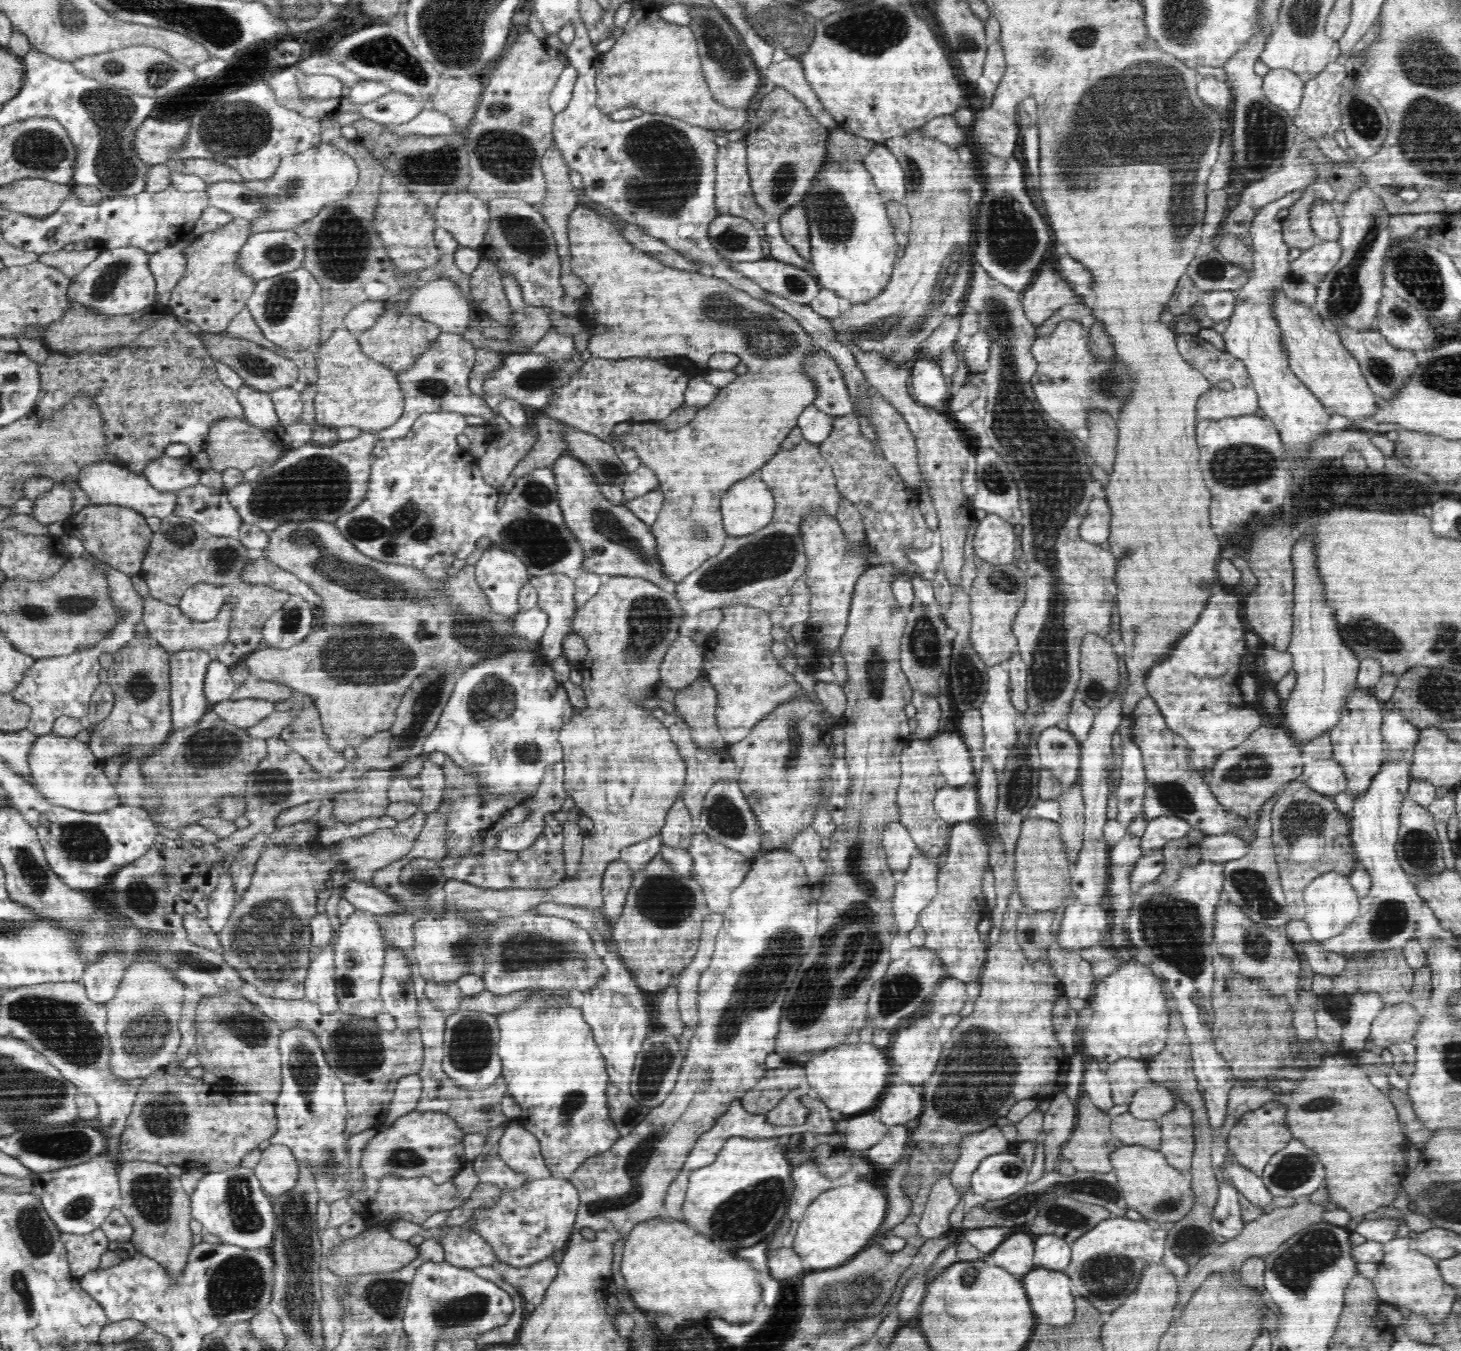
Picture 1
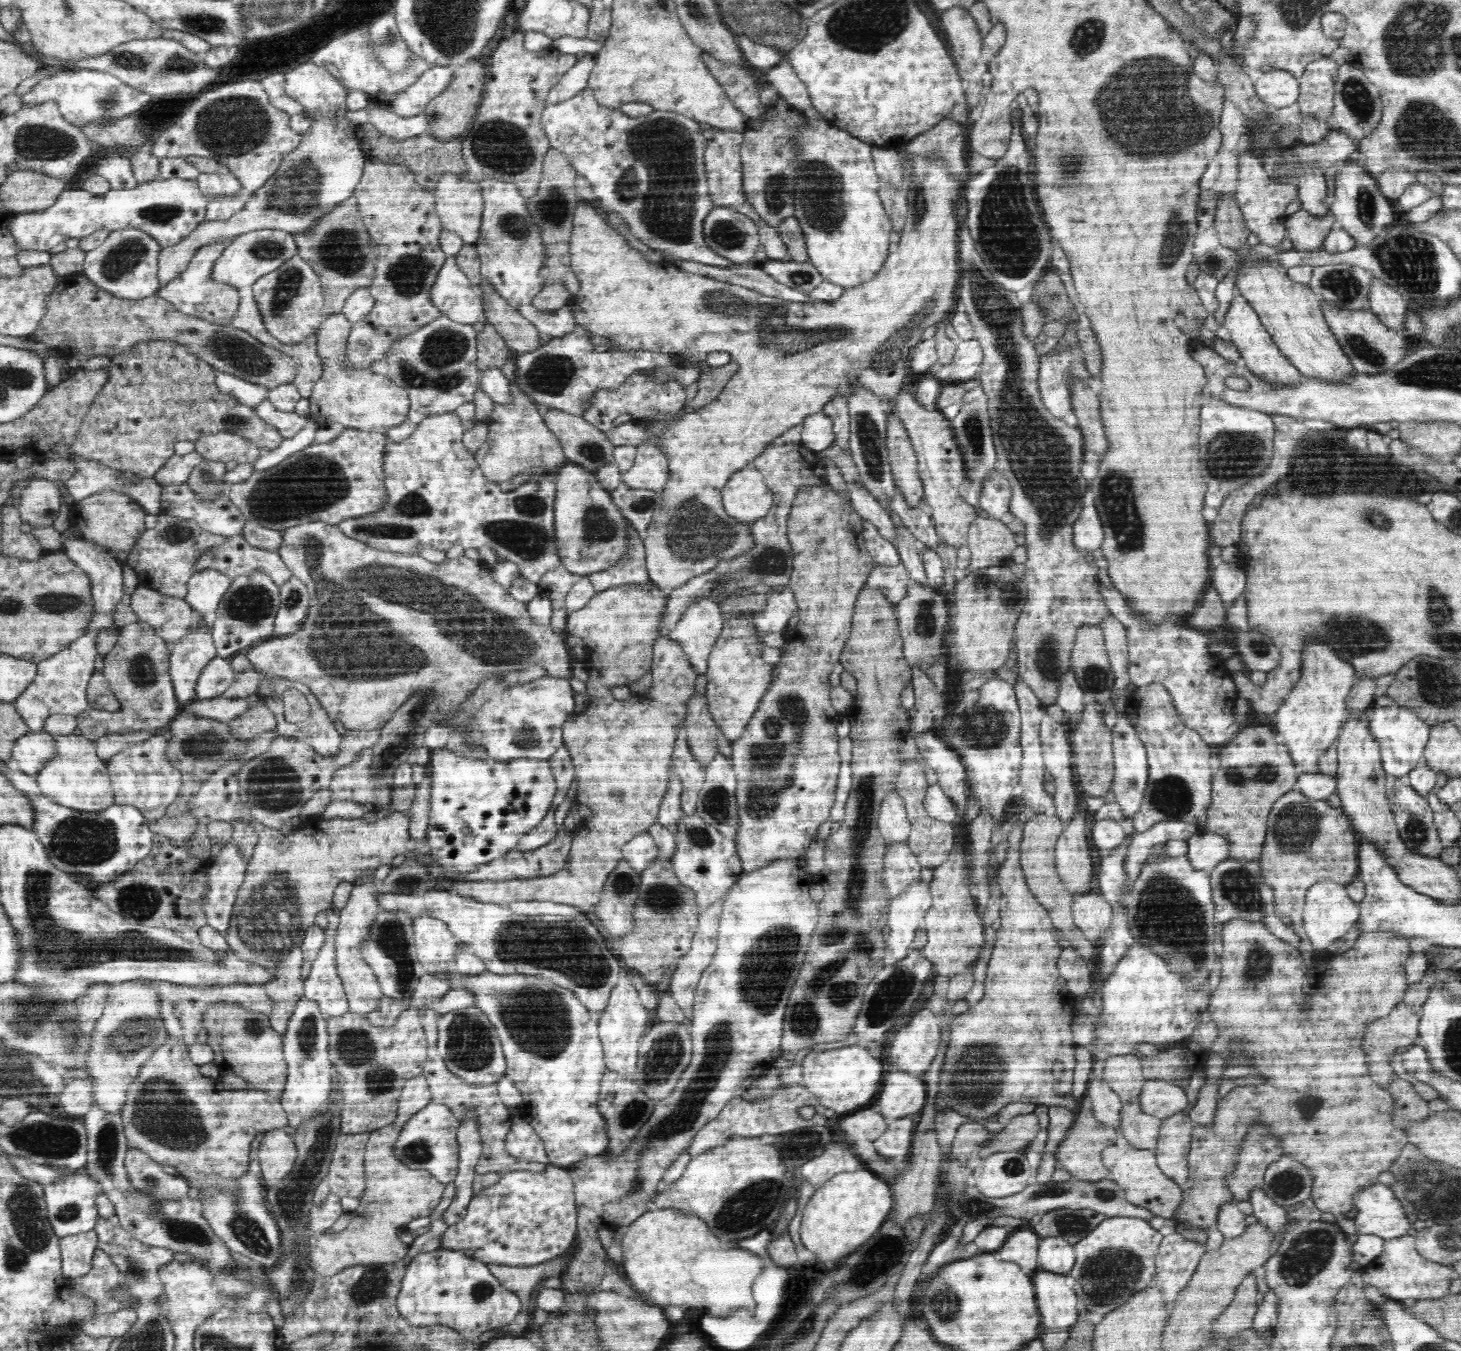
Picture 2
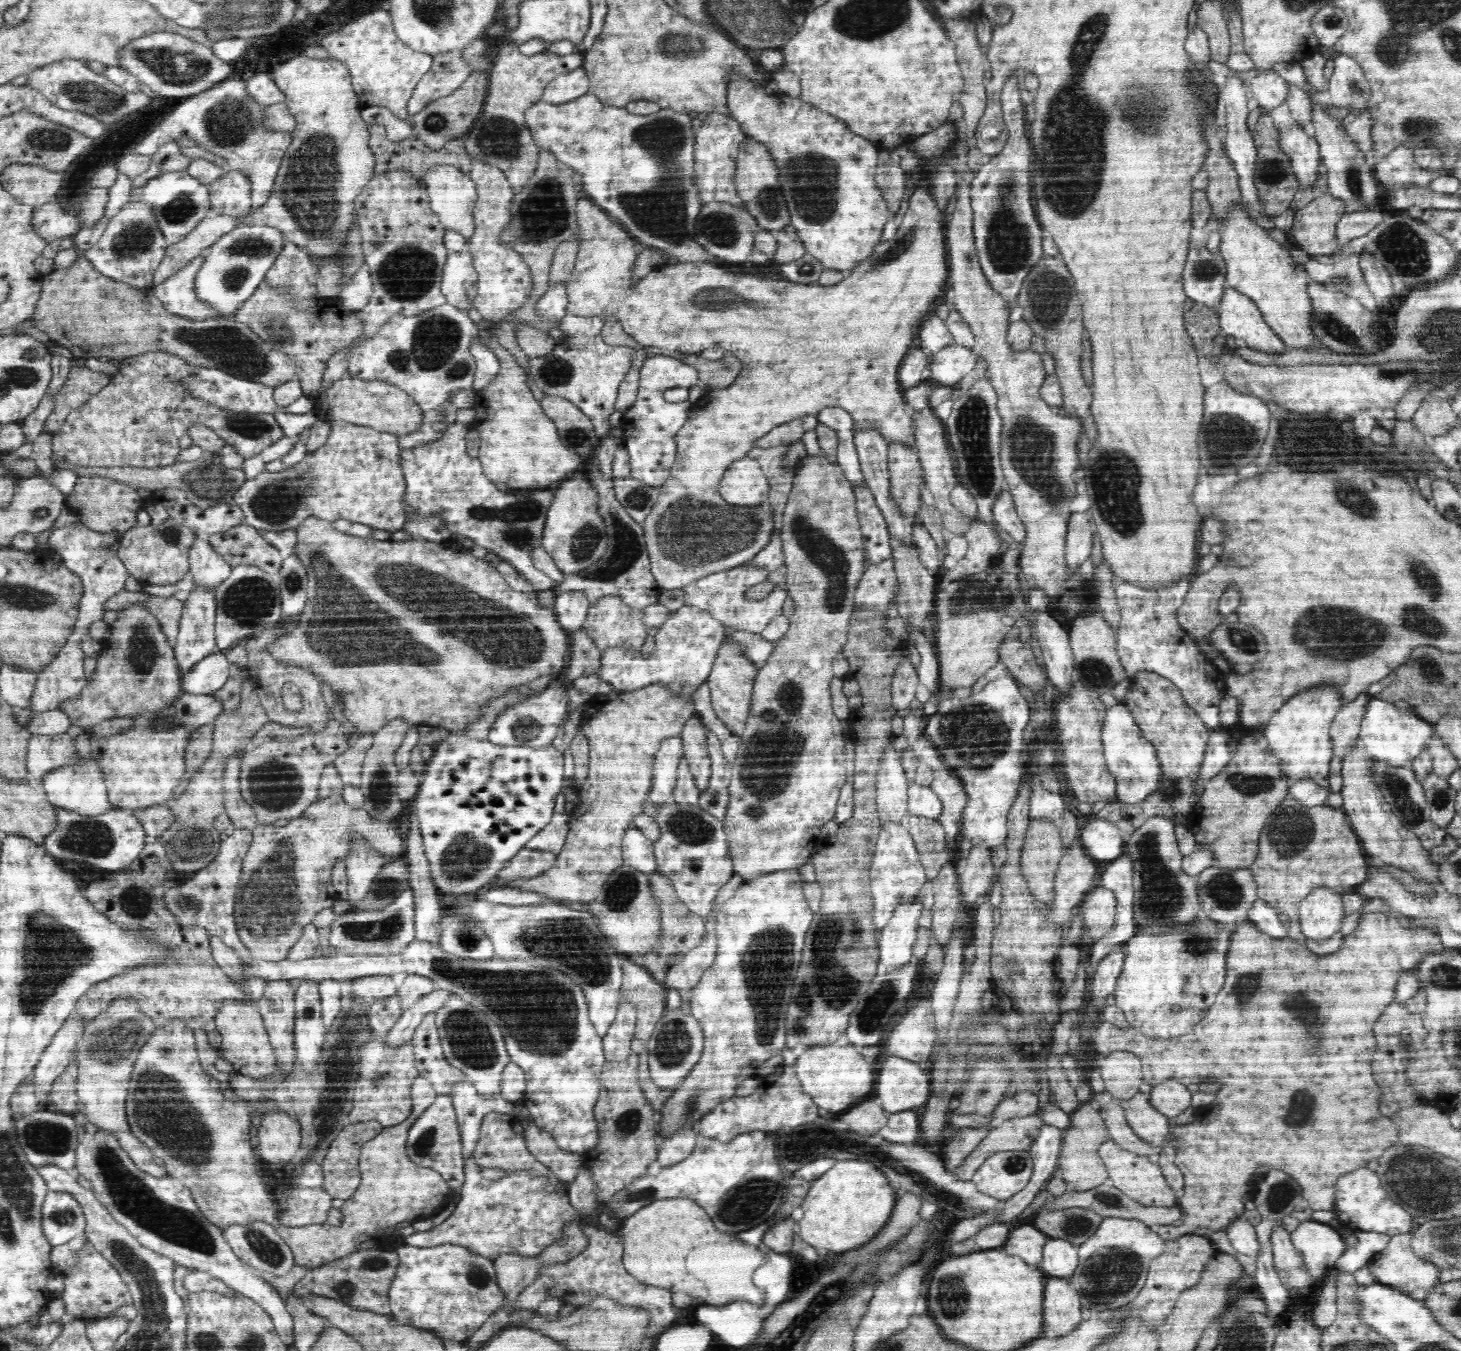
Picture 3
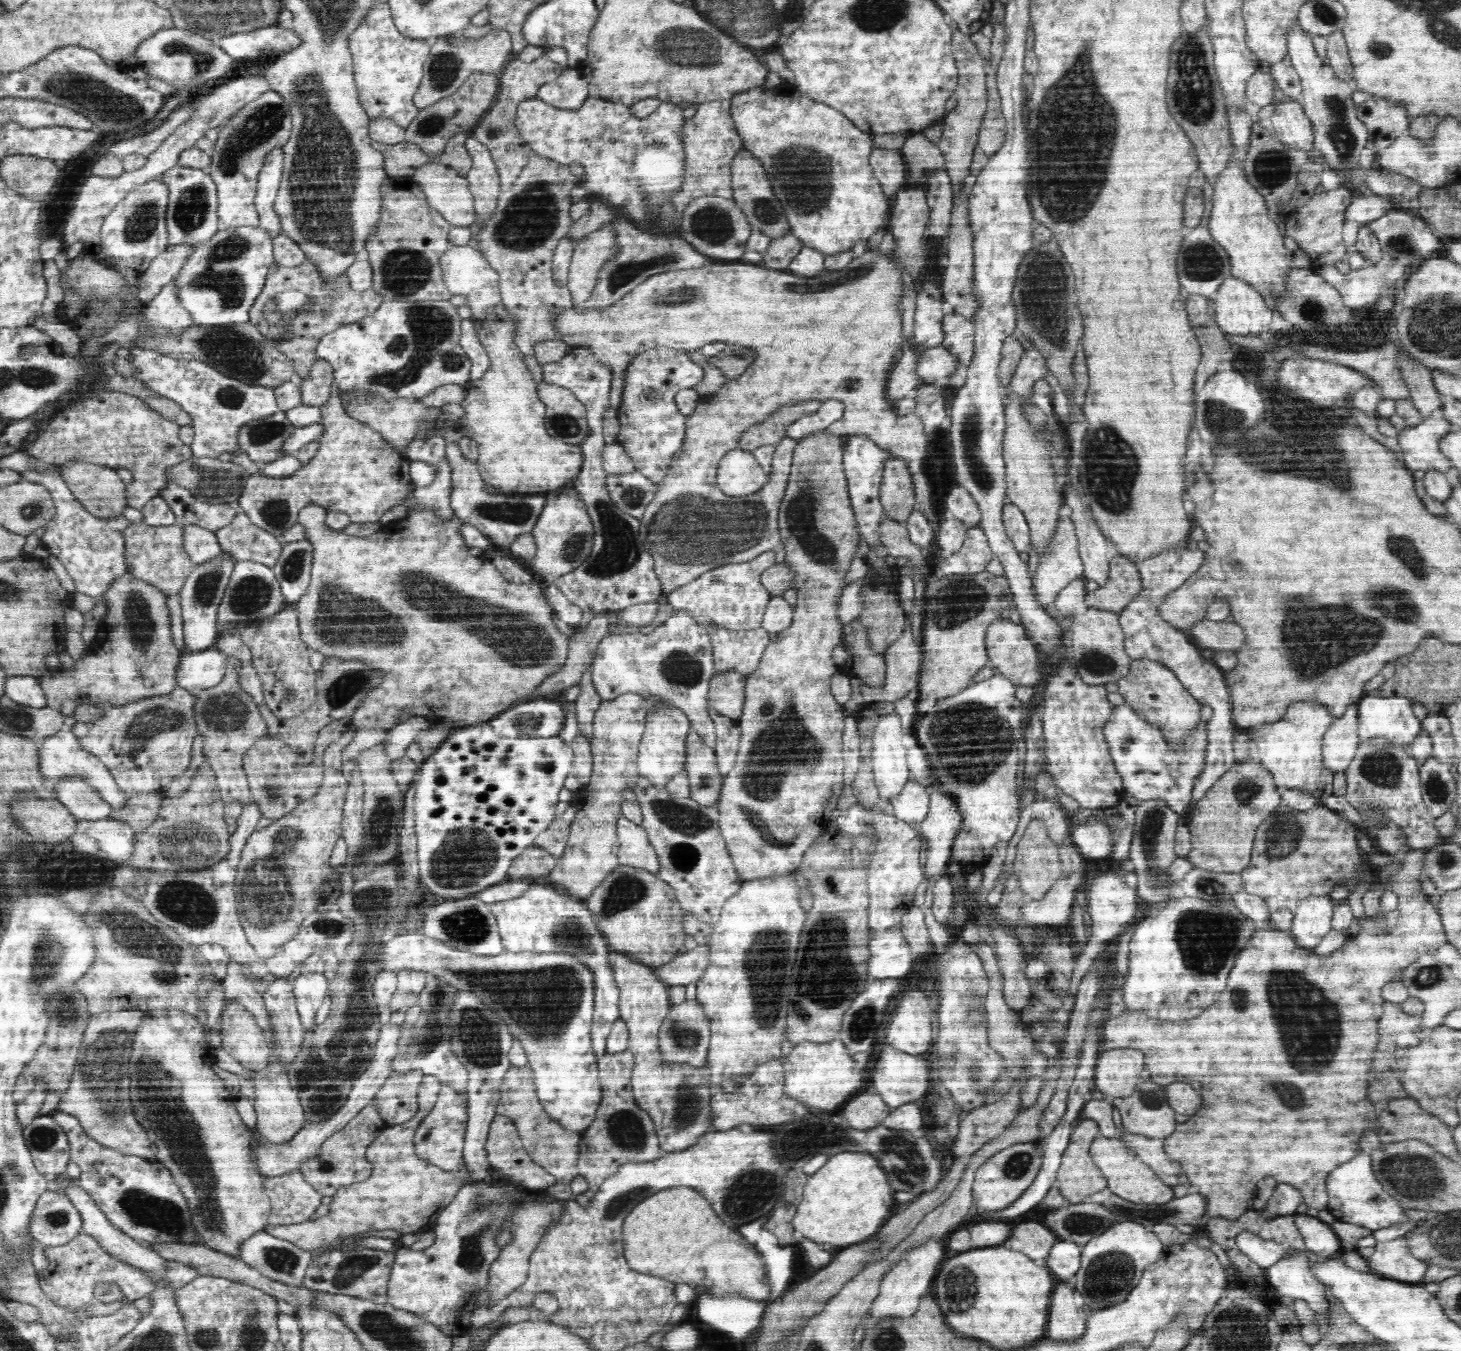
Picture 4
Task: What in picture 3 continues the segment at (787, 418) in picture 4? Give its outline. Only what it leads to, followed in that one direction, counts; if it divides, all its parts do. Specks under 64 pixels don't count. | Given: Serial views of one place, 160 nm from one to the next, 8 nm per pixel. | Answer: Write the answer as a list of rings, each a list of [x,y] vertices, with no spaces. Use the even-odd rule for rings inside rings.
[[[811,414],[808,416],[800,416],[800,418],[794,418],[790,422],[784,422],[776,428],[768,431],[768,434],[757,438],[755,446],[790,446],[794,442],[801,440],[802,436],[808,432],[808,430],[814,430],[818,423],[818,418],[814,418]]]

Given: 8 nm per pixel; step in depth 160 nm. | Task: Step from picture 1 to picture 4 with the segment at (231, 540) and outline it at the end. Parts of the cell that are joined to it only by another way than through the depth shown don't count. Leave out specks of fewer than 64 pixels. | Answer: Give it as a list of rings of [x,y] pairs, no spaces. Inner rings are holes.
[[[144,522],[132,523],[124,532],[127,571],[144,582],[152,583],[165,595],[176,595],[194,570],[194,565],[184,547],[184,530],[176,526],[147,526]]]

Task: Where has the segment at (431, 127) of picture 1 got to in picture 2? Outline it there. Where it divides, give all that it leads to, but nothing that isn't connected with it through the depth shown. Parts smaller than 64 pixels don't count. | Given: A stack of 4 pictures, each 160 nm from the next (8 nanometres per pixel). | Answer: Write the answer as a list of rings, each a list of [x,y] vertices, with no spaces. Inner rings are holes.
[[[377,104],[357,111],[346,111],[346,120],[354,125],[370,123],[382,134],[394,140],[404,140],[415,136],[430,136],[430,123],[424,113],[404,118],[392,112],[381,110]]]

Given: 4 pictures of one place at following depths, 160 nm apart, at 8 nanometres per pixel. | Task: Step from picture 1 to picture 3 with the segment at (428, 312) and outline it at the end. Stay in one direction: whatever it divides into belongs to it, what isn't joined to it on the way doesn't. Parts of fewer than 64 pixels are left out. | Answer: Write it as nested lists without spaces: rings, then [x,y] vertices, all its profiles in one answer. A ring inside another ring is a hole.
[[[463,250],[449,253],[441,280],[441,290],[447,298],[447,304],[468,313],[474,307],[473,303],[470,303],[467,294],[464,294],[464,306],[456,306],[456,294],[460,294],[460,288],[468,290],[474,282],[477,282],[477,272],[471,253]]]

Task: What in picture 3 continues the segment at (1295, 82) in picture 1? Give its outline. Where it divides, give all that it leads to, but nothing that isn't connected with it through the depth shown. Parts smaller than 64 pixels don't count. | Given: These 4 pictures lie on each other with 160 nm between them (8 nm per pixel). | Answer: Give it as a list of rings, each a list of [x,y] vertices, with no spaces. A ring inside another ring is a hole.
[[[1274,70],[1260,71],[1258,76],[1248,82],[1254,100],[1264,110],[1270,110],[1286,103],[1290,90],[1289,84]]]

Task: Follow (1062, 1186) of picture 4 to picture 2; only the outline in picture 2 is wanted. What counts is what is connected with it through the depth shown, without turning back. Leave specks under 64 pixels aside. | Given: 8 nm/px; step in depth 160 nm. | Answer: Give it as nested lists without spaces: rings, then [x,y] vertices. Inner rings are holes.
[[[1084,1096],[1080,1099],[1076,1118],[1072,1128],[1066,1132],[1066,1138],[1058,1146],[1056,1152],[1058,1167],[1070,1171],[1070,1174],[1078,1179],[1099,1181],[1110,1179],[1110,1171],[1103,1163],[1102,1152],[1108,1146],[1116,1144],[1118,1132],[1110,1126],[1101,1124],[1093,1114],[1091,1100]]]

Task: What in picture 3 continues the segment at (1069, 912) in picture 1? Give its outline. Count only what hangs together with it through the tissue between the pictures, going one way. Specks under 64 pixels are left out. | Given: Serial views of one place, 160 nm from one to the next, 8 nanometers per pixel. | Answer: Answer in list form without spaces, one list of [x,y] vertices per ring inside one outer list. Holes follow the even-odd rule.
[[[1096,885],[1088,896],[1080,904],[1082,909],[1082,923],[1088,928],[1092,938],[1102,938],[1114,924],[1117,913],[1117,900],[1115,894],[1100,886]]]

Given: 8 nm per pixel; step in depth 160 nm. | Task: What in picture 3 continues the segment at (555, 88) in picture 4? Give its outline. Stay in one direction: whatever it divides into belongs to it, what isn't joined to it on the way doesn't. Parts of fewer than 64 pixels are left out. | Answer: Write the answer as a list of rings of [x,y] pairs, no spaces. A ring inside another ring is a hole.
[[[581,67],[553,78],[544,90],[542,101],[554,105],[566,104],[589,93],[590,80]]]

